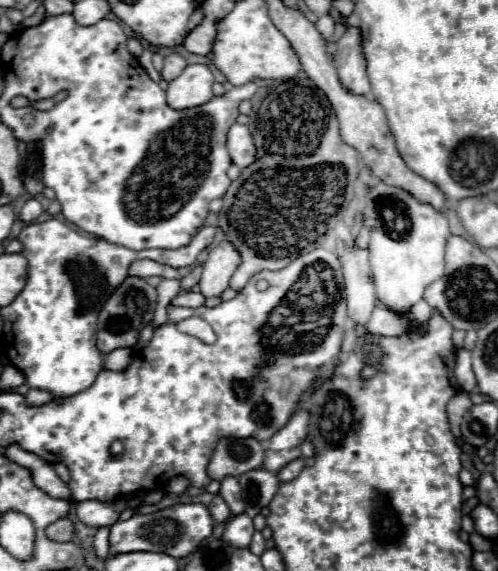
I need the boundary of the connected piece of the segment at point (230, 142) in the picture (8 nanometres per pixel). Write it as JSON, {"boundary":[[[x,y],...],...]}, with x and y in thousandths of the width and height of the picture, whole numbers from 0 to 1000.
{"boundary":[[[468,217],[456,231],[456,263],[460,263],[460,273],[468,280],[468,287],[476,287],[480,294],[492,294],[500,291],[504,284],[512,284],[508,270],[508,242],[504,242],[504,231],[496,221],[488,217]]]}

